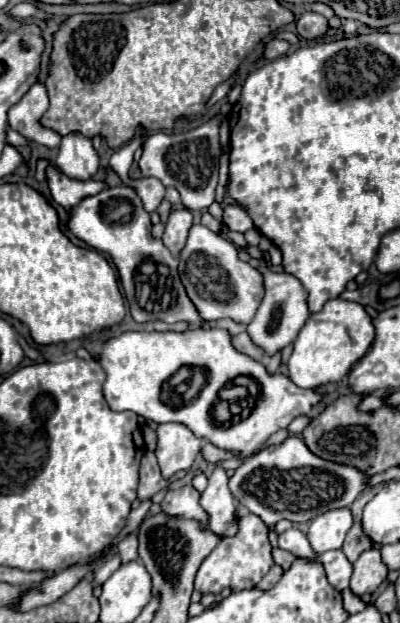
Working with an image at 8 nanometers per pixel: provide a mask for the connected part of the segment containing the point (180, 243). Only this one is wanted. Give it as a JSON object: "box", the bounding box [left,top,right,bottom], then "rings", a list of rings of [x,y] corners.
{"box":[163,209,193,257],"rings":[[[177,209],[169,215],[169,221],[167,221],[165,233],[163,233],[163,243],[171,253],[175,253],[175,257],[185,247],[191,225],[193,225],[193,215],[187,209]]]}

